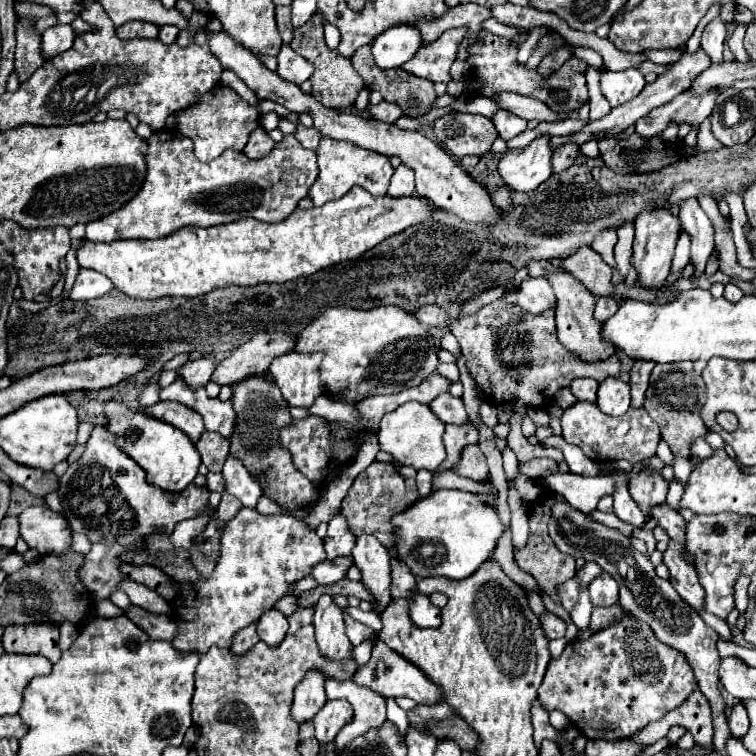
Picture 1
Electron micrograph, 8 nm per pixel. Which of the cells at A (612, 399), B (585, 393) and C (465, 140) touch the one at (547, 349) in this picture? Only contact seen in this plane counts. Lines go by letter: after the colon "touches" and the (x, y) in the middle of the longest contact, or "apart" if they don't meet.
A: touches (609, 376)
B: touches (583, 377)
C: apart

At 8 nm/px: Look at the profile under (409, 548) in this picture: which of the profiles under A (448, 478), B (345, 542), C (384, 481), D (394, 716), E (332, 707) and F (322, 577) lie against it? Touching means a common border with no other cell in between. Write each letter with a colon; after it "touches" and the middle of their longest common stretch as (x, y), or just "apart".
A: touches (454, 488)
B: apart
C: touches (393, 525)
D: apart
E: apart
F: apart

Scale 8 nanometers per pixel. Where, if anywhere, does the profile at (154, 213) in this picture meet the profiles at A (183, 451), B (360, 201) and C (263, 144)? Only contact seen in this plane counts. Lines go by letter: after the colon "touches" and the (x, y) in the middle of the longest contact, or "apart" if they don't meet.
A: apart
B: touches (192, 225)
C: touches (259, 157)

